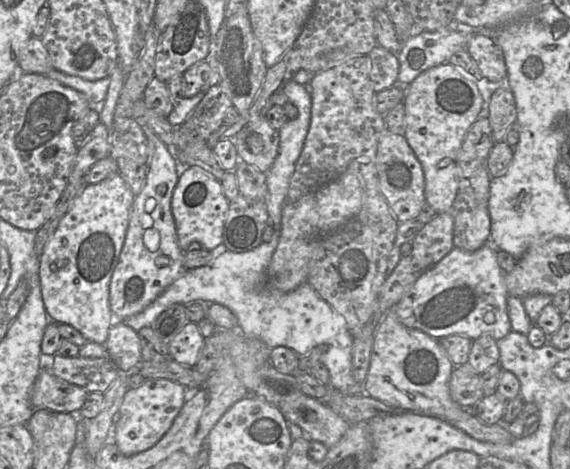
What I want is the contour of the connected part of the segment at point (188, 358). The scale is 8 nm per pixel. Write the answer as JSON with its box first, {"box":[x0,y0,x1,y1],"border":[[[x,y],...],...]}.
{"box":[168,322,204,367],"border":[[[189,322],[168,344],[169,355],[182,366],[194,367],[204,340],[197,324]]]}

